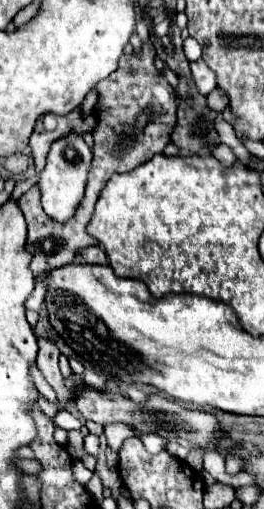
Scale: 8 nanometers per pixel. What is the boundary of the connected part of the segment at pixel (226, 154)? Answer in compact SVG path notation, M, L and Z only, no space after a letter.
M219 144L217 148L213 148L213 154L215 154L215 158L217 158L221 164L225 164L225 166L233 166L233 164L237 162L235 154L233 154L231 148L225 146L225 144Z

